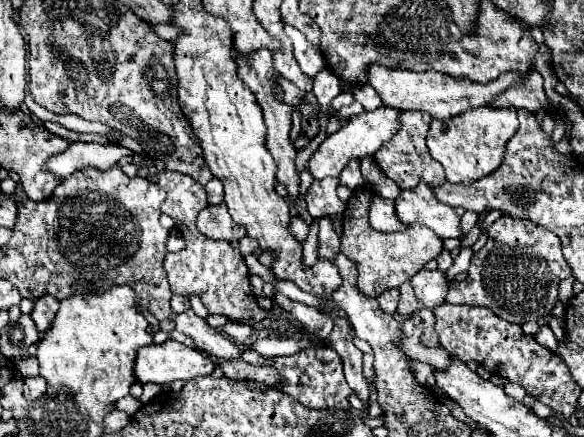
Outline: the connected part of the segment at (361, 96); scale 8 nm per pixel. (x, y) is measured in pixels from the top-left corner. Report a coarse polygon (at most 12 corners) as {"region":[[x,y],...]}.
{"region":[[359,85],[353,91],[357,103],[365,111],[381,107],[377,95],[367,85]]}

